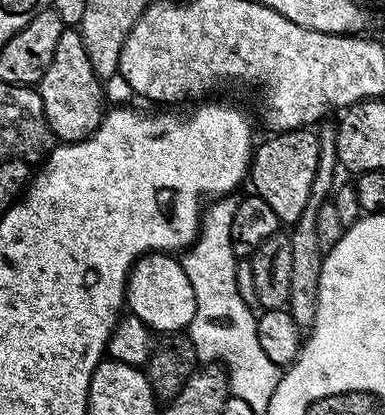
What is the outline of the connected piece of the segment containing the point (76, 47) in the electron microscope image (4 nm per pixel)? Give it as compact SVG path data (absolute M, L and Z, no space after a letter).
M65 27L62 38L58 38L54 58L46 74L42 74L38 91L42 98L46 122L57 141L73 144L85 140L87 136L94 134L94 130L98 130L98 126L103 122L106 115L104 85L90 66L86 46L82 46L82 38L75 27Z

